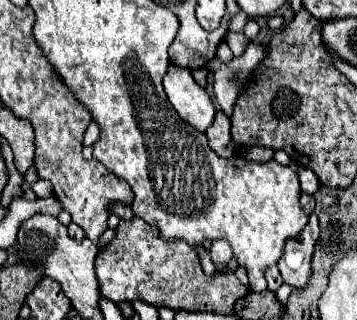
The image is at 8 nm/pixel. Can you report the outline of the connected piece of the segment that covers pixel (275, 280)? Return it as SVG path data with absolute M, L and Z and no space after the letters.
M273 266L269 272L265 272L265 278L267 278L267 290L271 290L271 292L275 292L283 284L277 266Z

